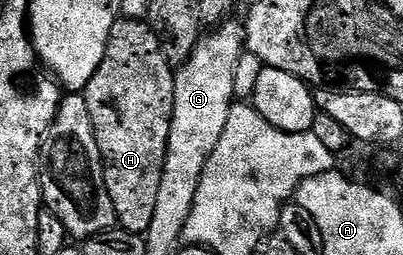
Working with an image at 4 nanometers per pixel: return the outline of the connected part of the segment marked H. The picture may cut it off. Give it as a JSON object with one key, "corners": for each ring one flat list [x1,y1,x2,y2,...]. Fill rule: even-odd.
{"corners":[[122,17,112,25,104,61,100,61,100,69,96,69,84,92,94,136,100,145,102,163,106,167,108,197,112,197,117,226,134,235,145,236,148,225,152,225,152,213,156,213,156,193,160,193,160,177,166,160,166,146,174,112,175,74,175,68,149,22]]}

